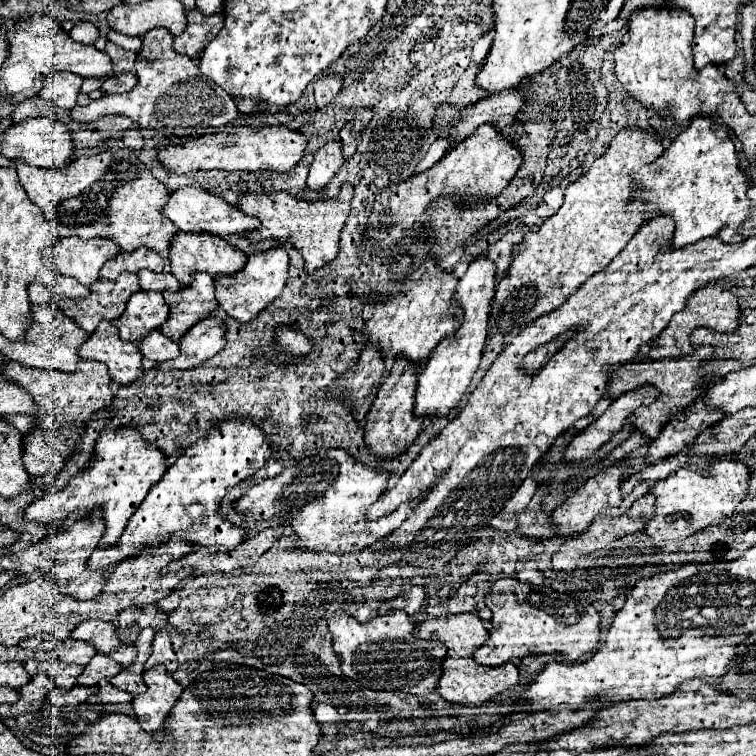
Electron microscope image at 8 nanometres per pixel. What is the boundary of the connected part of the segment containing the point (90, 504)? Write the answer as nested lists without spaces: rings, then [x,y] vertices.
[[[124,426],[120,430],[104,430],[100,432],[100,438],[96,440],[96,450],[94,450],[94,460],[88,468],[82,468],[72,480],[66,484],[64,490],[48,494],[44,498],[38,498],[26,508],[26,520],[34,522],[48,522],[48,524],[58,524],[64,522],[72,524],[78,518],[86,518],[96,504],[102,506],[104,510],[104,522],[106,522],[106,532],[102,536],[104,546],[116,544],[120,534],[124,532],[126,522],[130,516],[136,512],[148,490],[160,482],[168,468],[166,454],[152,442],[144,440],[134,426]]]

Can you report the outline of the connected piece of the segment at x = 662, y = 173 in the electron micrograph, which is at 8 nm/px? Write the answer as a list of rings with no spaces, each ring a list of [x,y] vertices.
[[[696,118],[676,136],[668,150],[648,166],[648,178],[642,186],[648,190],[648,202],[656,204],[660,214],[672,214],[676,220],[672,246],[682,248],[706,236],[718,236],[724,226],[738,226],[746,220],[752,206],[746,198],[750,178],[740,170],[738,162],[726,126],[710,118]]]

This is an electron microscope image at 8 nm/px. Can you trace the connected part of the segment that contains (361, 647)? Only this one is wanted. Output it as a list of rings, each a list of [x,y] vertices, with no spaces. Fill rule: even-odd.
[[[336,612],[328,620],[328,628],[332,634],[332,648],[348,678],[358,678],[372,690],[396,690],[408,694],[428,694],[436,690],[446,648],[434,640],[414,638],[414,624],[408,618],[392,620],[376,616],[362,624],[344,612]]]

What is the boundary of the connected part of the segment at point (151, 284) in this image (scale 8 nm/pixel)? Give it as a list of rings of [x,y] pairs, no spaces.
[[[140,270],[138,280],[140,280],[142,290],[154,290],[154,292],[172,290],[172,292],[178,292],[182,288],[172,274],[156,274],[156,272],[148,272],[148,270]]]

